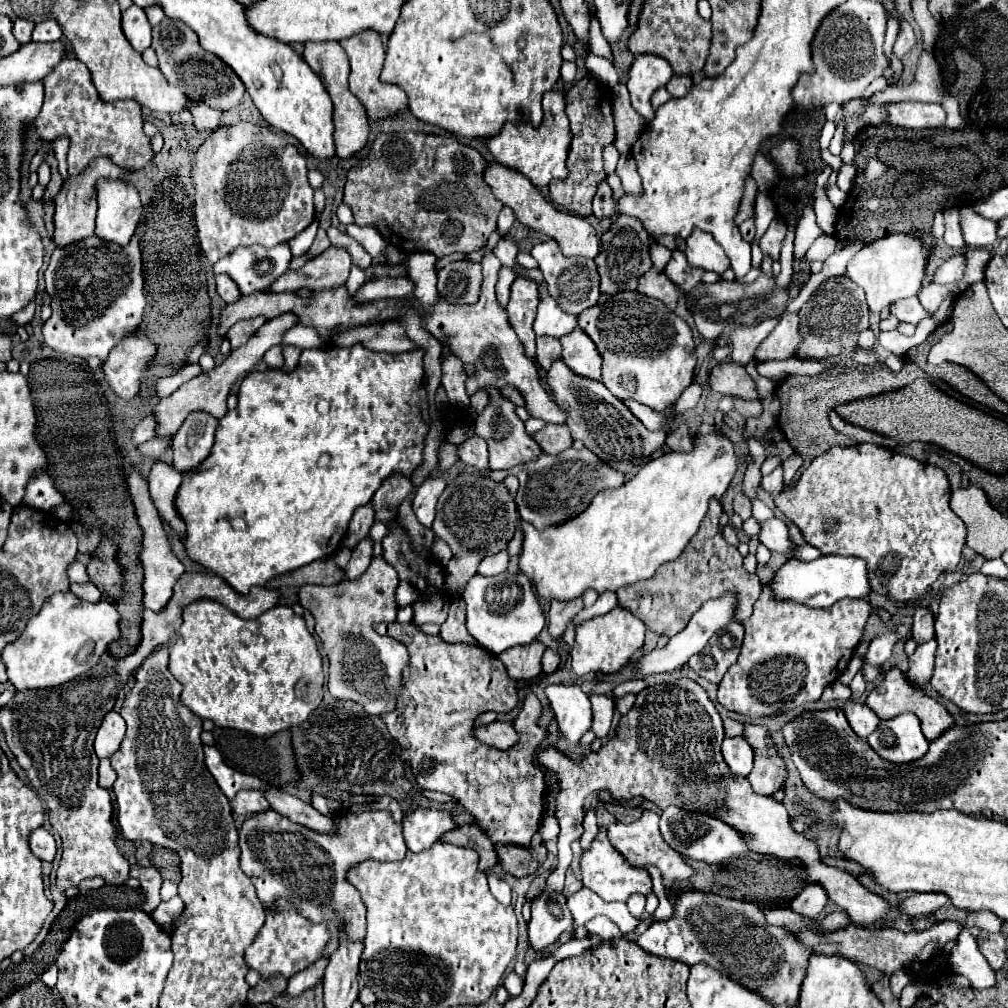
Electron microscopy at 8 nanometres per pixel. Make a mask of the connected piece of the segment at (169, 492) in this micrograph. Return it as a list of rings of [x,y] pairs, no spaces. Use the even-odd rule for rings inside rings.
[[[155,461],[149,471],[149,493],[151,501],[159,511],[159,517],[169,523],[181,541],[185,541],[185,523],[175,509],[175,497],[181,487],[183,475],[163,461]]]

